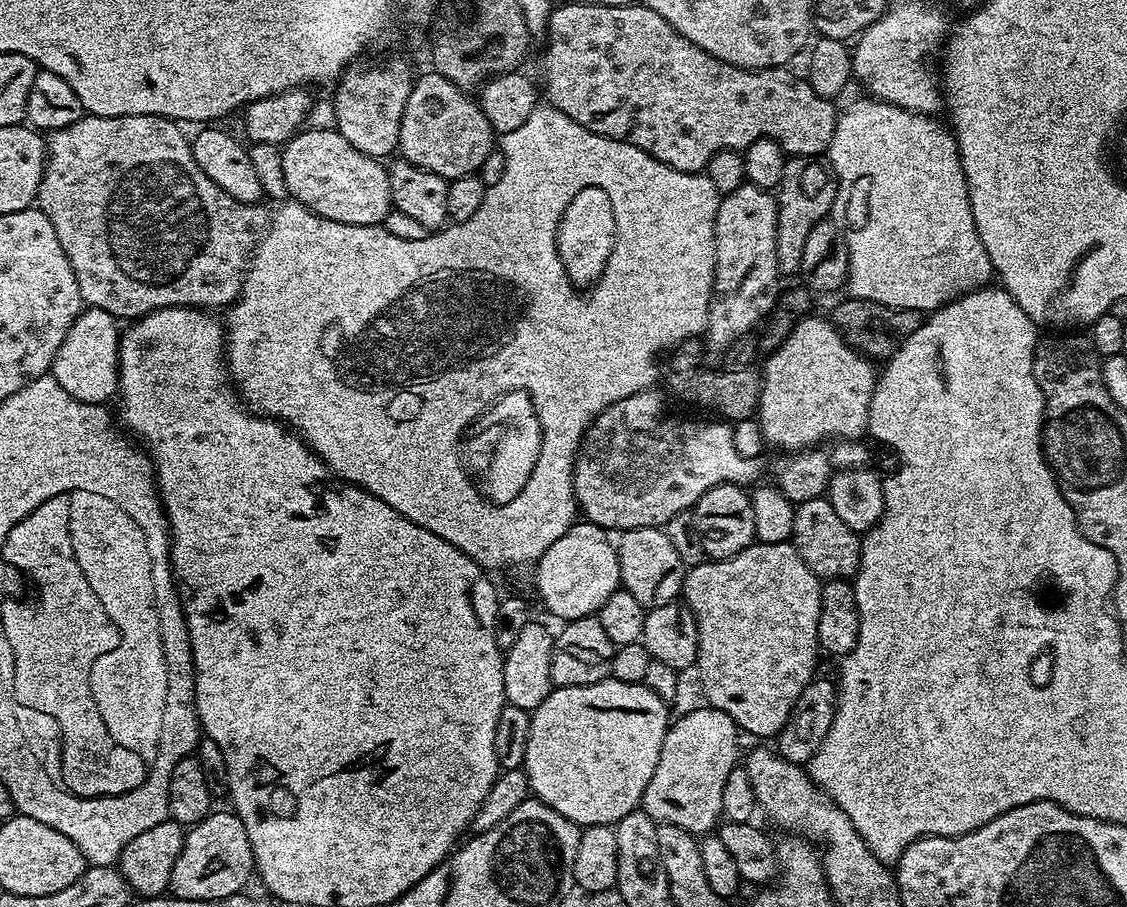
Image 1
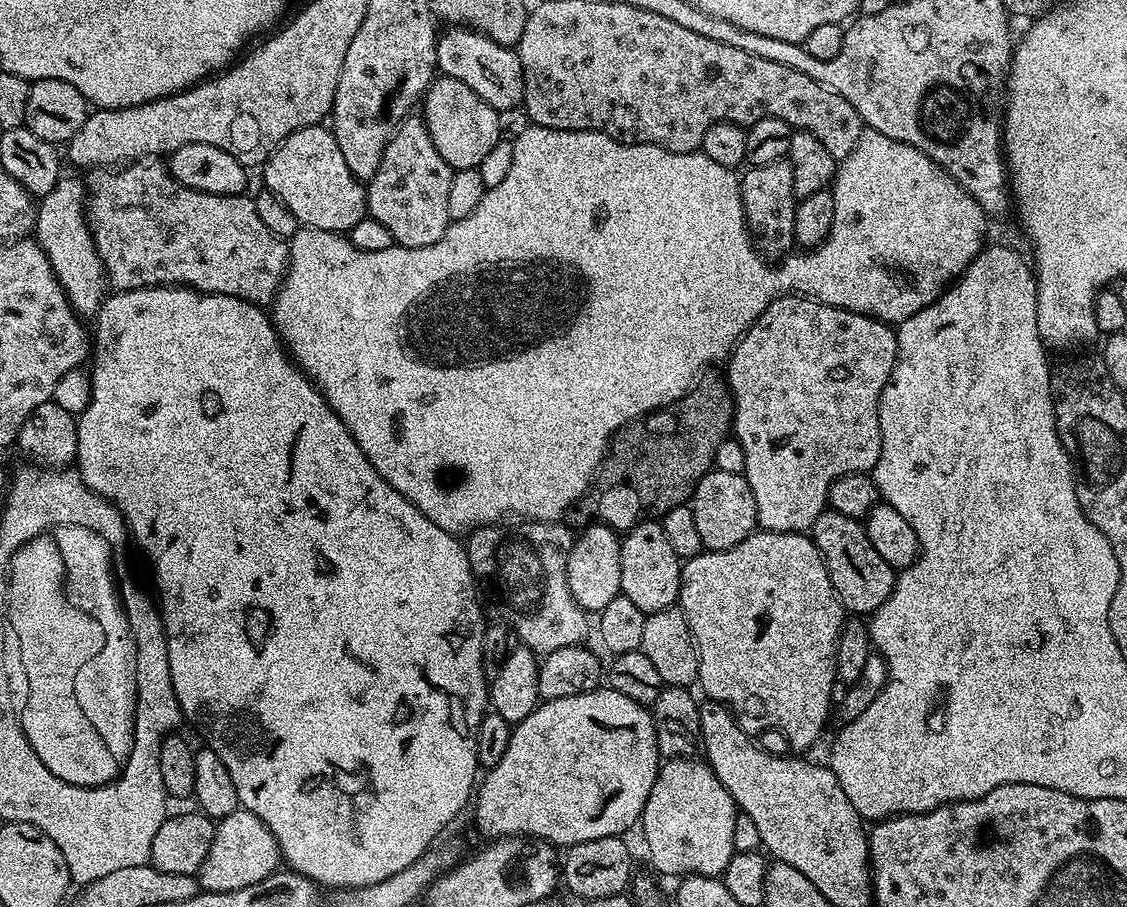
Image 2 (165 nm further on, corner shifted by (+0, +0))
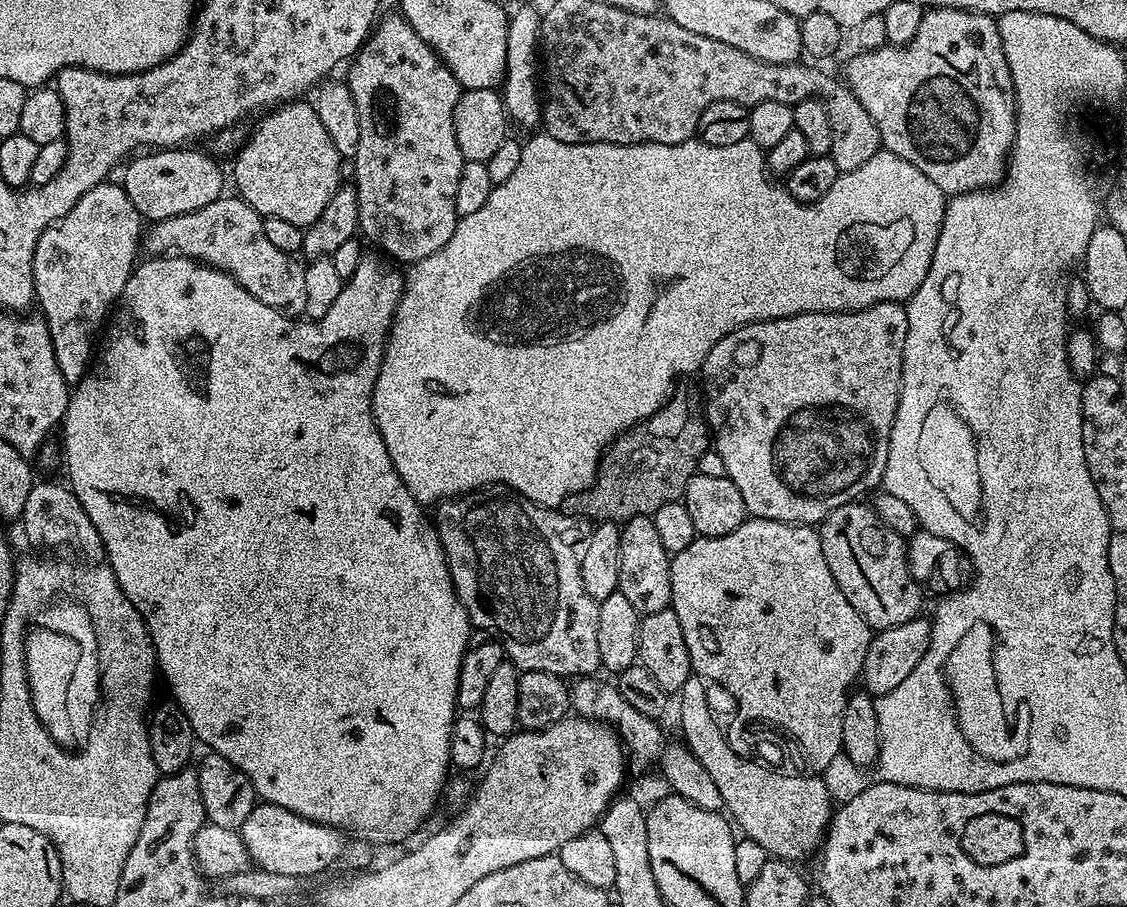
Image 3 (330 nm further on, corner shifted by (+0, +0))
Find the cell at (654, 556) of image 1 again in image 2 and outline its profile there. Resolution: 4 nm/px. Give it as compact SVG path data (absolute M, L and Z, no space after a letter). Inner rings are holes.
M644 520L620 541L620 590L638 610L645 614L673 607L680 598L680 569L682 561L666 539L663 523Z

